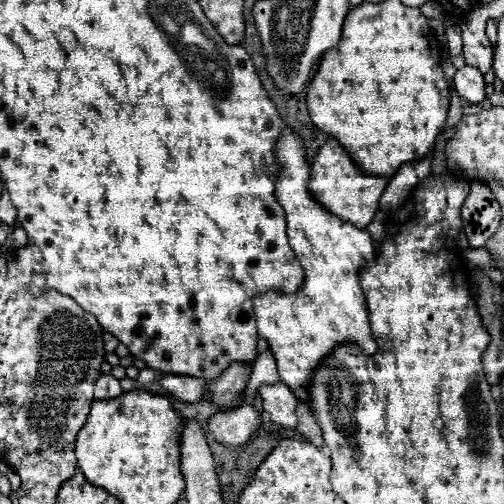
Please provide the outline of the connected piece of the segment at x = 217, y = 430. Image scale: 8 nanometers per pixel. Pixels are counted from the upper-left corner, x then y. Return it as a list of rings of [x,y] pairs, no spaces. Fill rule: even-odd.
[[[249,403],[239,405],[235,413],[233,411],[215,413],[207,423],[209,437],[223,445],[243,445],[259,427],[261,413]]]

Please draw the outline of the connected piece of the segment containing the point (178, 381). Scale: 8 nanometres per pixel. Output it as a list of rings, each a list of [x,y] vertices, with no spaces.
[[[163,375],[161,385],[177,399],[187,403],[199,403],[205,397],[207,381],[189,375]]]

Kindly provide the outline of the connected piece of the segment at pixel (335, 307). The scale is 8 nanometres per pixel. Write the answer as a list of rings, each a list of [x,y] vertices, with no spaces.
[[[283,127],[281,137],[275,143],[275,157],[279,161],[279,175],[275,175],[275,197],[285,209],[289,245],[305,271],[305,279],[293,295],[277,289],[267,289],[255,295],[253,311],[259,337],[265,337],[271,347],[281,381],[287,383],[299,399],[307,401],[307,381],[311,379],[311,369],[315,369],[315,365],[329,355],[335,345],[351,339],[367,353],[377,347],[369,327],[365,295],[357,281],[359,267],[375,257],[375,247],[365,229],[339,219],[315,201],[307,189],[311,165],[307,161],[305,141],[293,127]]]

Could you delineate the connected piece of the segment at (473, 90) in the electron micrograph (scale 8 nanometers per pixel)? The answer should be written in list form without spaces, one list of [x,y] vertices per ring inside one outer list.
[[[465,65],[455,73],[455,91],[469,103],[481,103],[485,99],[485,81],[479,69]]]

